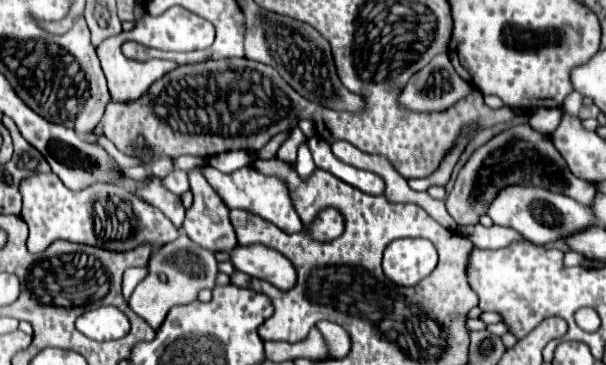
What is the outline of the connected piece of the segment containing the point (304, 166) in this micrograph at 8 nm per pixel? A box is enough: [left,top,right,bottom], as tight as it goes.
[296,140,316,178]

